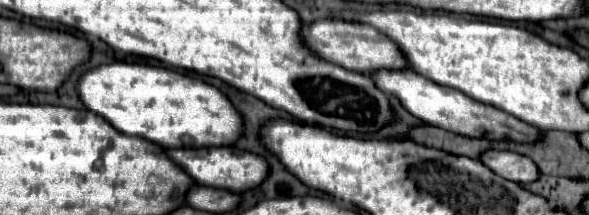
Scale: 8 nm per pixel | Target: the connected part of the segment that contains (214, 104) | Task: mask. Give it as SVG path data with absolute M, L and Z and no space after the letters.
M109 63L85 71L75 85L85 109L101 115L117 131L153 141L165 149L233 145L243 129L241 115L213 85L165 67Z

